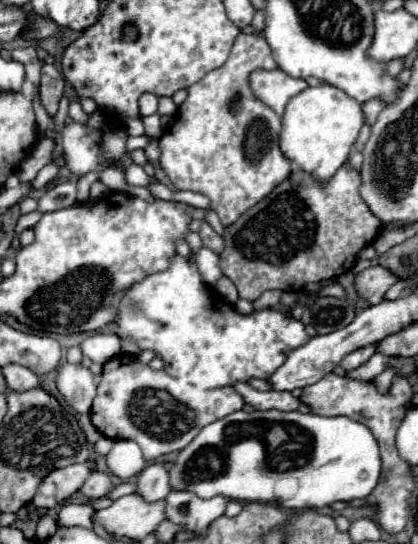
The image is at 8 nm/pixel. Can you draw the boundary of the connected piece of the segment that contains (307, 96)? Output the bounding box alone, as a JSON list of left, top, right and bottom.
[280,84,364,182]

